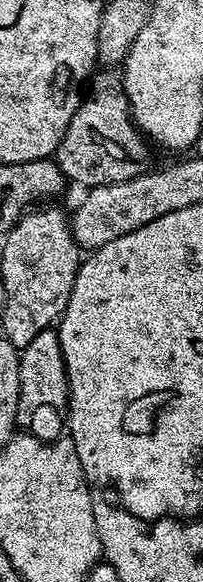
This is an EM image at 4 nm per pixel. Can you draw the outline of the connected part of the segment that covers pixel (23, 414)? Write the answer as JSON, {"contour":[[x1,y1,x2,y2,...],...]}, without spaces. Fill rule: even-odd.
{"contour":[[53,327,40,330,18,357,20,394,18,395,17,427,23,433,41,440,56,440,63,435,64,421,70,406,70,383,66,373,60,338]]}

